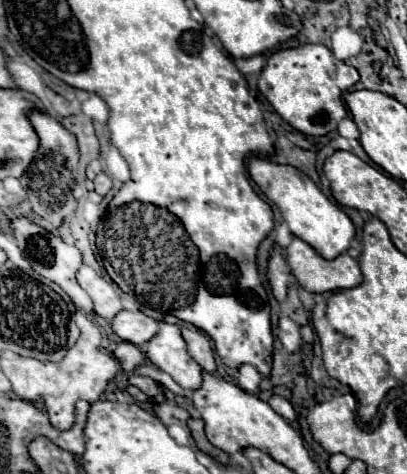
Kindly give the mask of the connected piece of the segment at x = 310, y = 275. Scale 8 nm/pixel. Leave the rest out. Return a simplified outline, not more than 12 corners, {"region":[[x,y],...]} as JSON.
{"region":[[299,238],[285,252],[299,286],[313,294],[363,280],[347,252],[325,260]]}

